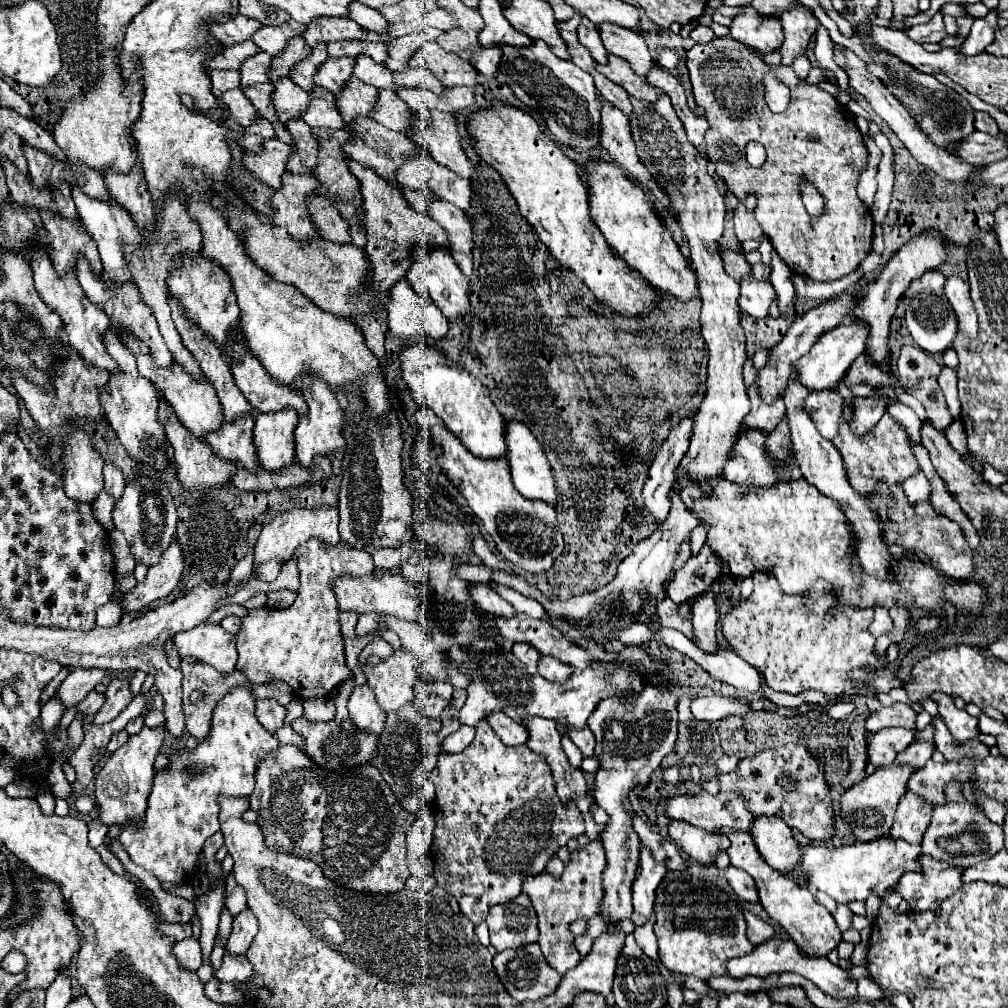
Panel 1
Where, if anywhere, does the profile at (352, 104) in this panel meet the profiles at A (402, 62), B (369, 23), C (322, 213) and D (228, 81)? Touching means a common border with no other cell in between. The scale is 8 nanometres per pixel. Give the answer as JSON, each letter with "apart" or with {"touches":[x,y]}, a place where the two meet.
{"A":"apart","B":"apart","C":"apart","D":"apart"}

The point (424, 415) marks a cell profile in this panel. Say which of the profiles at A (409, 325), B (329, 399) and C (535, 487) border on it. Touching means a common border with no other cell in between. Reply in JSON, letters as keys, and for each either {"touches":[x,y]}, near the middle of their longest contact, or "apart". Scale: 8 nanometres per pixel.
{"A":"apart","B":"apart","C":{"touches":[519,491]}}

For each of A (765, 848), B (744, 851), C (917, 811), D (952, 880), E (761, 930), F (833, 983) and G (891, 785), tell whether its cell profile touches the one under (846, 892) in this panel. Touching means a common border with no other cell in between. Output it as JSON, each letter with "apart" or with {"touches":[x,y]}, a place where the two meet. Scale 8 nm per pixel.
{"A":{"touches":[799,861]},"B":{"touches":[808,886]},"C":{"touches":[903,840]},"D":{"touches":[909,871]},"E":"apart","F":"apart","G":{"touches":[873,839]}}

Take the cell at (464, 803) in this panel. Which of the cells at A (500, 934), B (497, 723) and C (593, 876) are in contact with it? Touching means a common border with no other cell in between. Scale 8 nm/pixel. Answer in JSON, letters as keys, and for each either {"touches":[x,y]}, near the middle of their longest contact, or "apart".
{"A":{"touches":[500,903]},"B":{"touches":[499,737]},"C":{"touches":[530,876]}}

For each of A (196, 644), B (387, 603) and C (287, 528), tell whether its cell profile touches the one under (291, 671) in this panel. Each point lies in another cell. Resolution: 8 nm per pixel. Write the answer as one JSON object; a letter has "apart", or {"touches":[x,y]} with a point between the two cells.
{"A":{"touches":[236,653]},"B":{"touches":[338,579]},"C":{"touches":[319,542]}}

